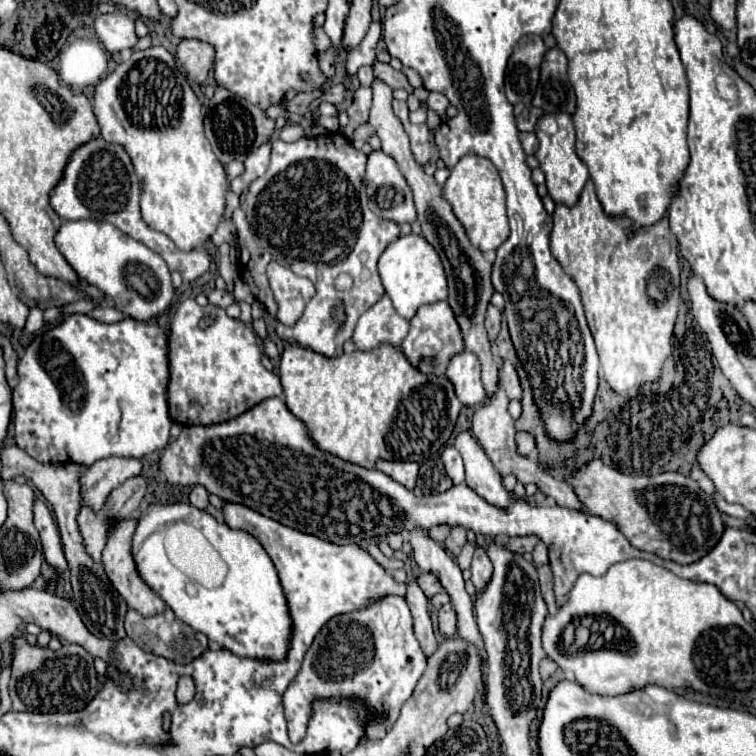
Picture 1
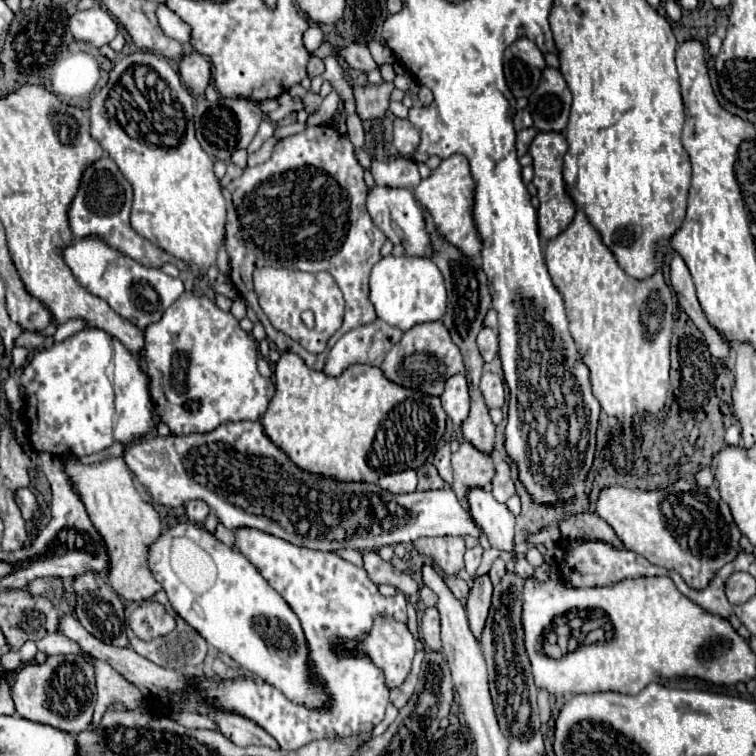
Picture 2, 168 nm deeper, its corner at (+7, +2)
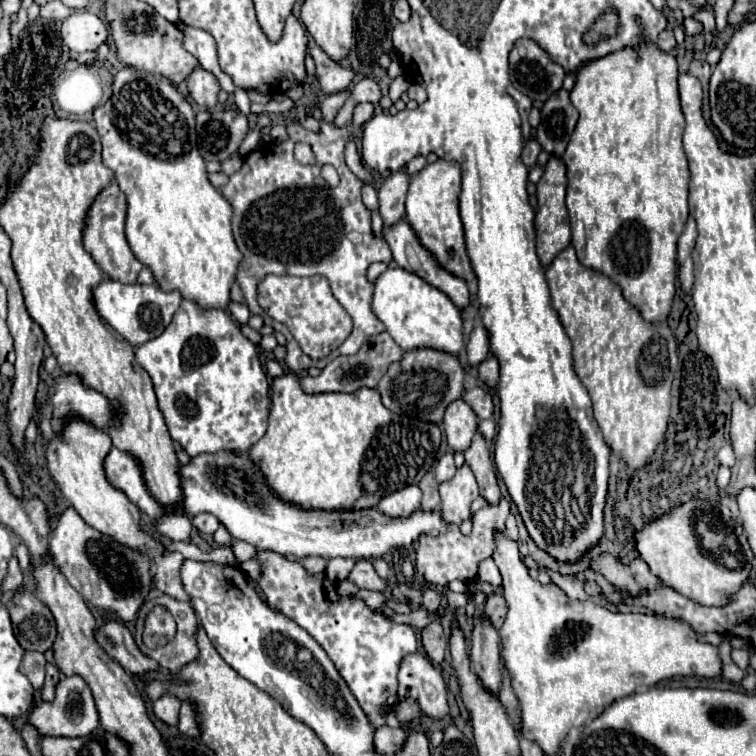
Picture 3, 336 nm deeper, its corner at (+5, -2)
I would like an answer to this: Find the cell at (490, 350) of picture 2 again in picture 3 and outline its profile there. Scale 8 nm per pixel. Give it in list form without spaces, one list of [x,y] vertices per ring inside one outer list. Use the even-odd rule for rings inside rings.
[[[492,352],[486,356],[484,362],[480,362],[478,366],[478,372],[480,372],[480,378],[482,382],[486,382],[490,388],[494,388],[498,384],[498,364],[496,364],[496,356],[492,356]]]

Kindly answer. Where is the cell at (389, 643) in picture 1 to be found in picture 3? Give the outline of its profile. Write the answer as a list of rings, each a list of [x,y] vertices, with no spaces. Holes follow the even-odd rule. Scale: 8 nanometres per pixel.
[[[422,654],[404,656],[398,672],[398,696],[416,698],[430,718],[442,718],[448,712],[446,686],[440,670]]]

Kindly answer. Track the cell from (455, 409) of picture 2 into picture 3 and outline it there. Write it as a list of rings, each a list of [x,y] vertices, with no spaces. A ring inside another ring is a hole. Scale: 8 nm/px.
[[[462,398],[448,404],[442,424],[446,430],[448,446],[454,452],[464,452],[470,446],[472,436],[478,426],[476,420],[478,420],[478,416],[472,412],[472,408],[468,408],[468,404],[464,404]]]

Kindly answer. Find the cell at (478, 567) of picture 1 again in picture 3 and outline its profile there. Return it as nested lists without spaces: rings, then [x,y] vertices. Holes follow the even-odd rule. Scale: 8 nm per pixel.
[[[484,614],[476,616],[474,630],[472,630],[472,644],[470,644],[470,658],[472,668],[482,680],[482,684],[490,692],[498,692],[500,686],[500,636],[498,630],[484,620]]]

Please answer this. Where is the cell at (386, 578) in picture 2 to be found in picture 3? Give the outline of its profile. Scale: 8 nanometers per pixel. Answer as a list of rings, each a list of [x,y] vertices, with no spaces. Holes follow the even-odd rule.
[[[358,560],[348,578],[358,586],[358,588],[368,588],[368,590],[386,590],[388,580],[382,580],[370,560]]]

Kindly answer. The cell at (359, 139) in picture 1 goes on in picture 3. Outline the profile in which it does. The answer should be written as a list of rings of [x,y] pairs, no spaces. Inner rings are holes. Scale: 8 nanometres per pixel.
[[[370,182],[362,184],[362,200],[368,206],[368,210],[378,208],[378,198],[376,198],[376,188]]]

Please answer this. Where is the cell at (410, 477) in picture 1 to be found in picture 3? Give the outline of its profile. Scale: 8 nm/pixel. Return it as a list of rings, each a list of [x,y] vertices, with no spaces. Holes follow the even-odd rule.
[[[412,484],[408,488],[384,496],[384,500],[380,500],[378,504],[378,510],[388,516],[408,516],[420,508],[420,498],[422,498],[422,490],[416,484]]]

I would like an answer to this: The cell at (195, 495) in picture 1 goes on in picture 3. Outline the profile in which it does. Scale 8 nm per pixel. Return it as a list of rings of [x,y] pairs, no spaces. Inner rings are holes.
[[[196,514],[192,518],[192,524],[202,532],[202,534],[214,534],[216,528],[220,526],[220,522],[216,520],[216,516],[212,514]]]

